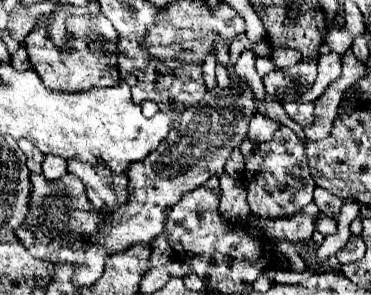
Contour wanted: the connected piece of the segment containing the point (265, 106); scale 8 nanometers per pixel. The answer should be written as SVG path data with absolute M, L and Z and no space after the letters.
M254 99L255 103L258 106L258 111L260 113L266 114L270 118L280 121L282 125L285 125L292 129L298 137L302 140L303 143L308 141L303 129L300 125L296 124L285 112L282 107L282 104L278 101L260 101Z

